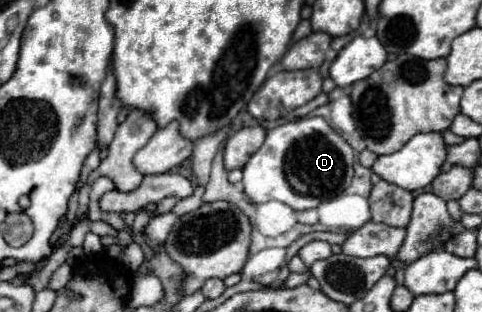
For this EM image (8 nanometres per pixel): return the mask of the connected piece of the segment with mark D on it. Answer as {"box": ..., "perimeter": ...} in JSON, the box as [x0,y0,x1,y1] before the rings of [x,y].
{"box":[243,117,355,211],"perimeter":[[[303,117],[297,121],[289,121],[285,125],[277,125],[275,129],[267,131],[261,149],[243,167],[243,189],[253,203],[267,203],[271,199],[277,199],[295,211],[315,209],[321,203],[341,195],[351,185],[353,157],[355,153],[351,145],[337,131],[333,131],[323,117]]]}

